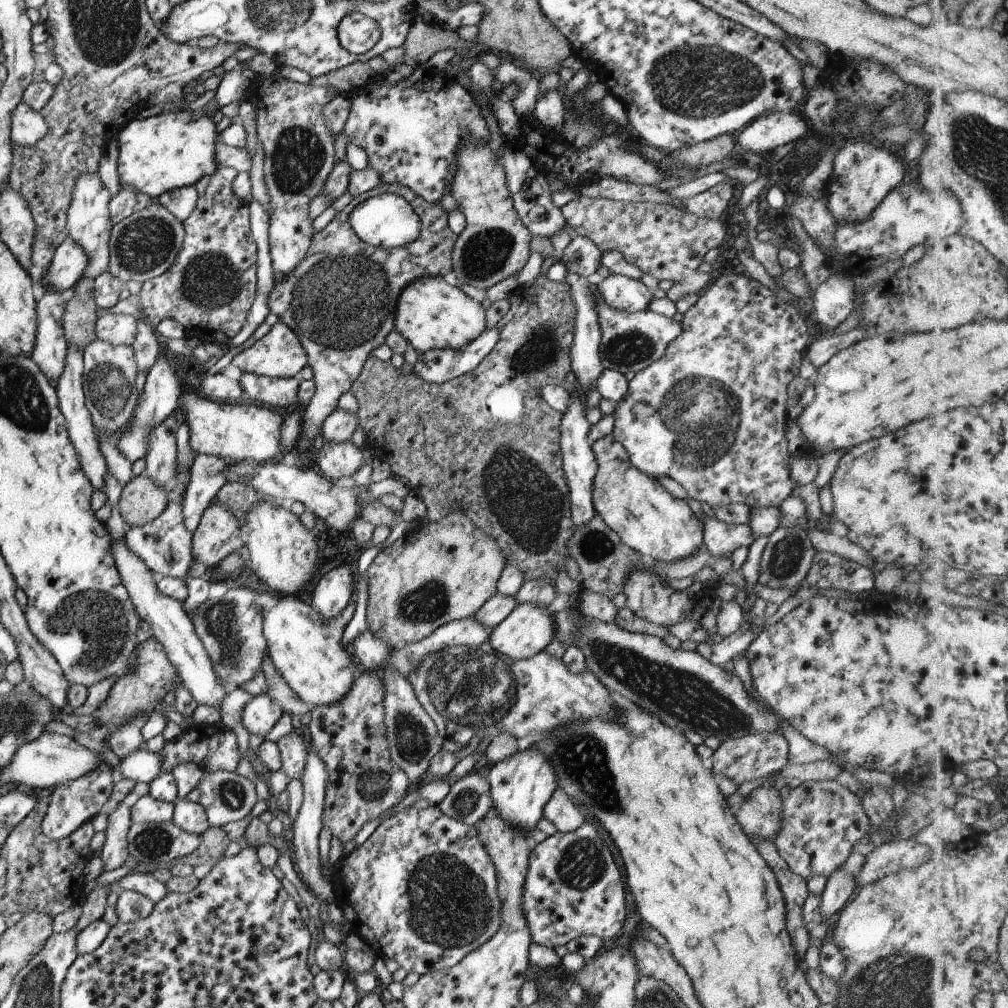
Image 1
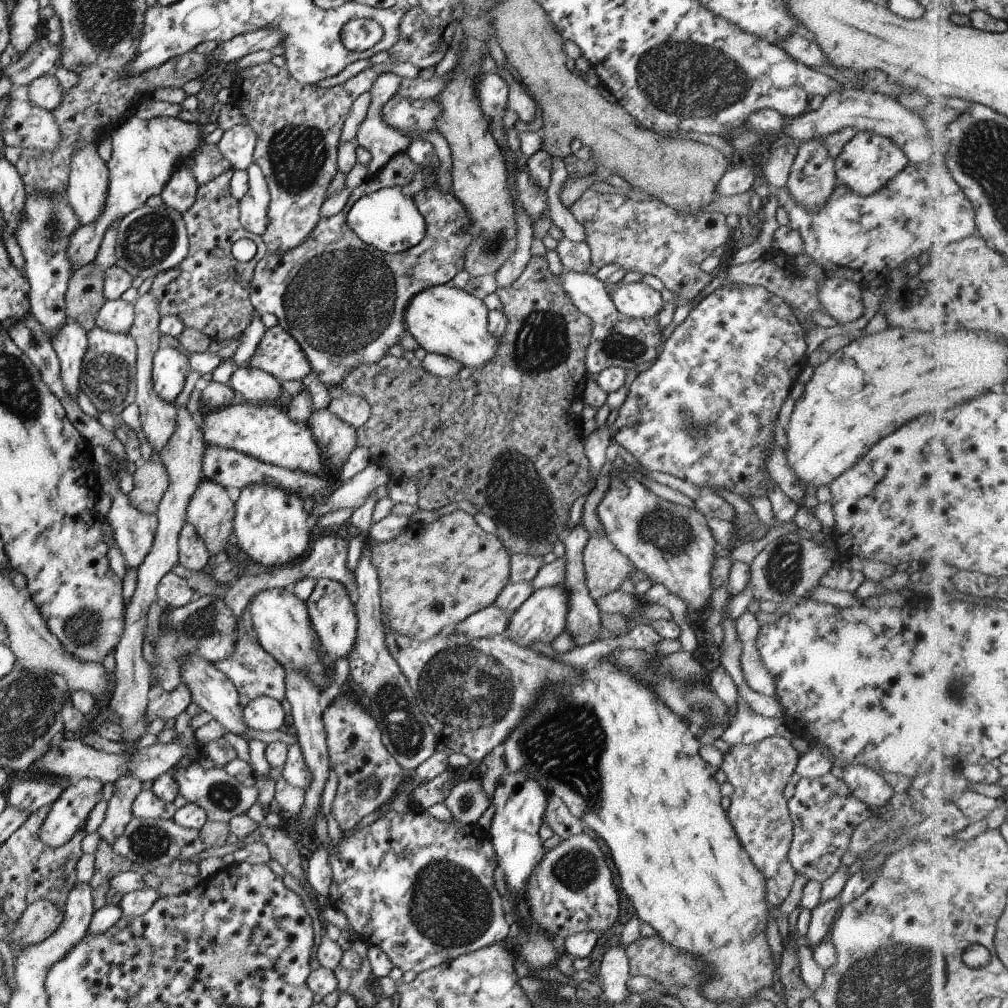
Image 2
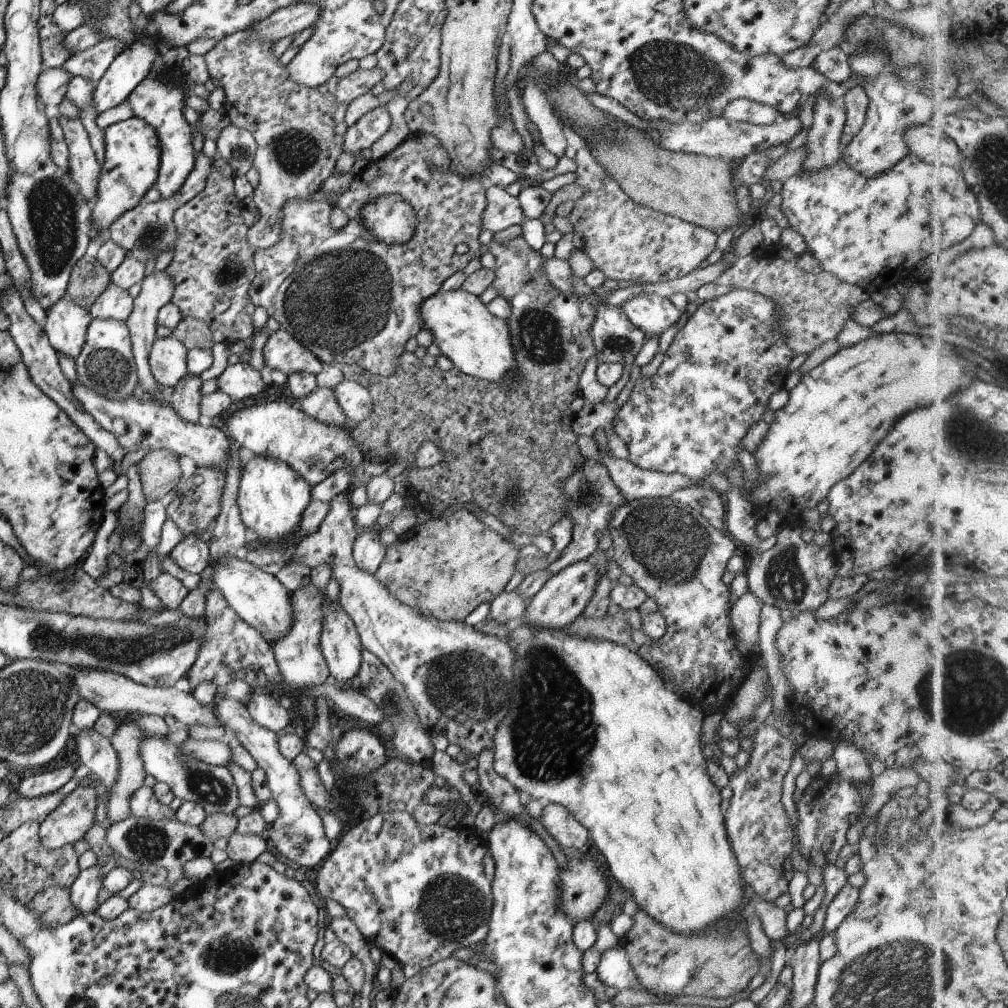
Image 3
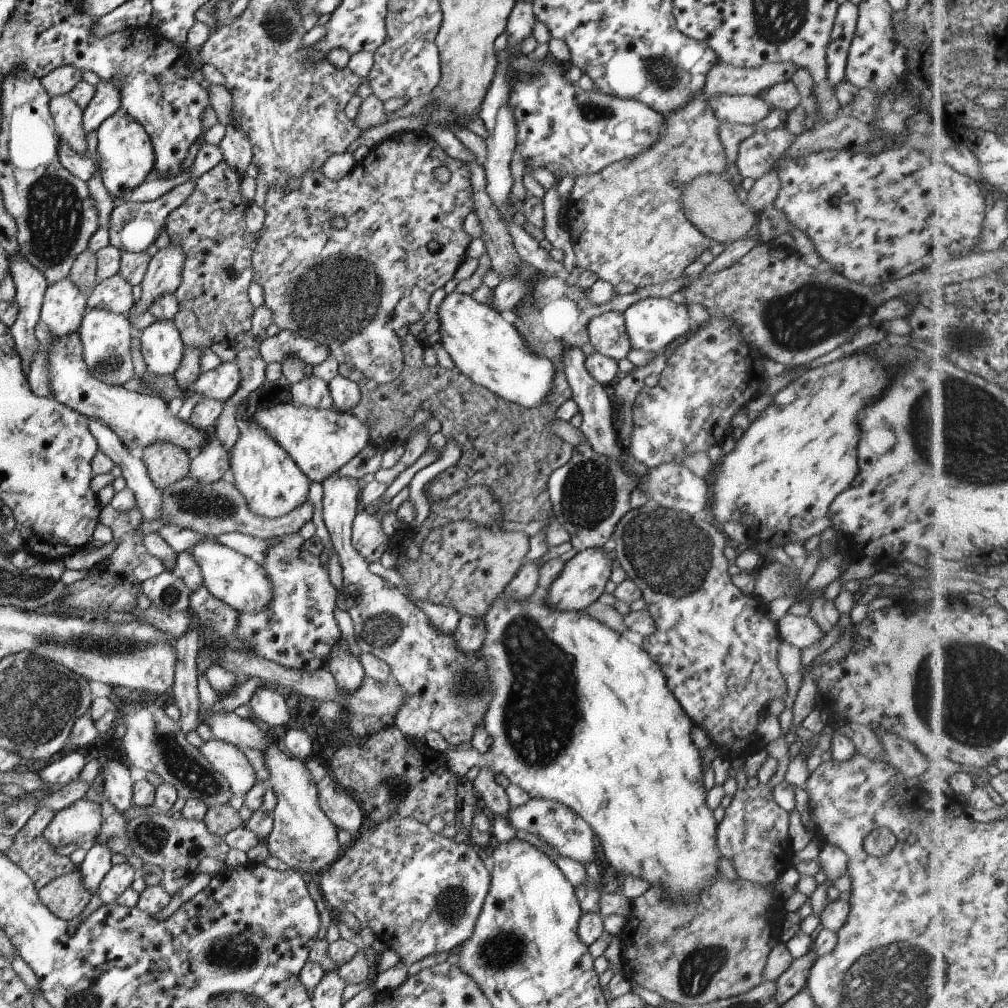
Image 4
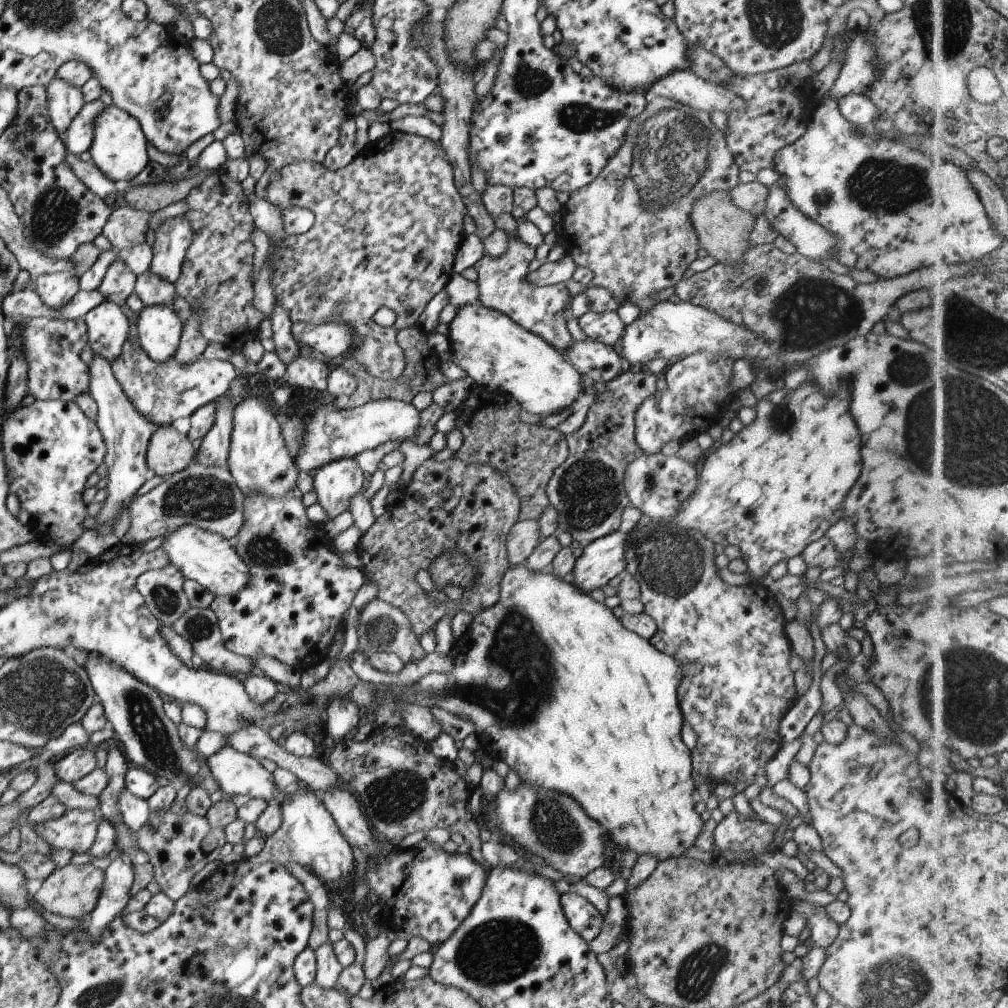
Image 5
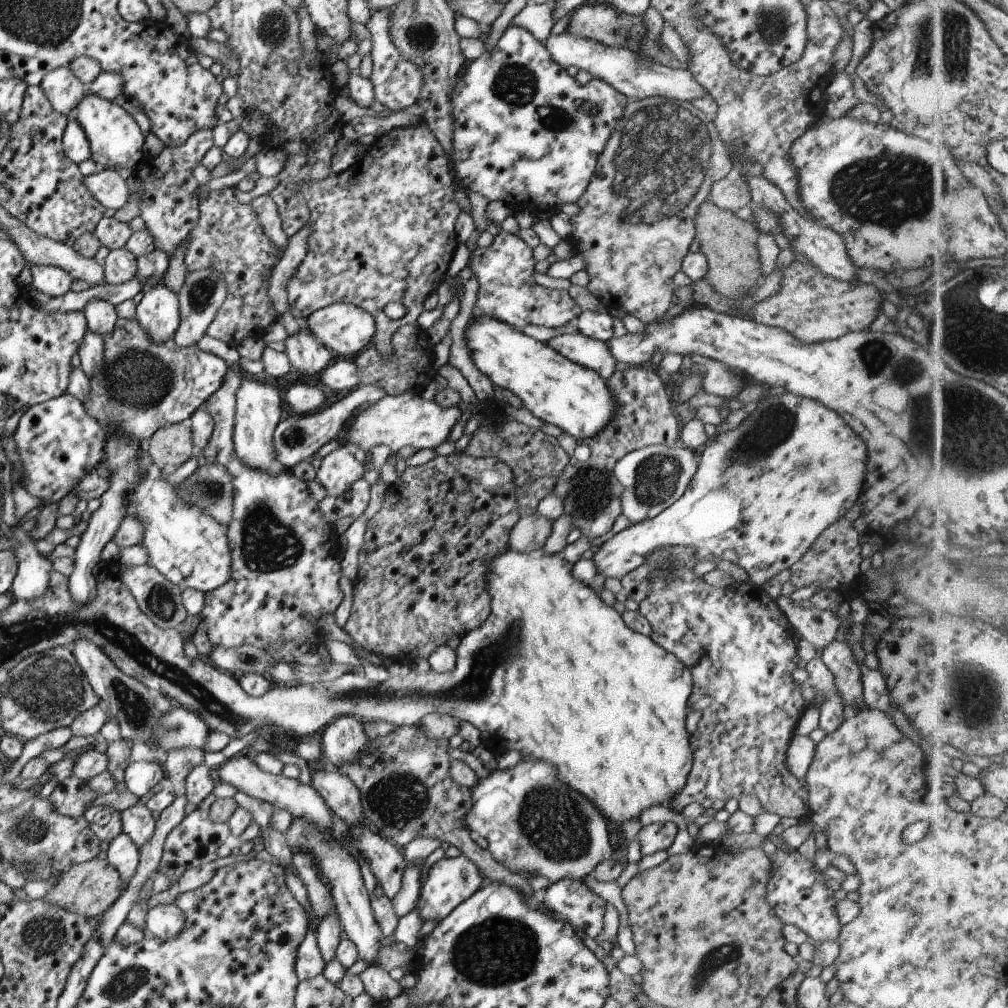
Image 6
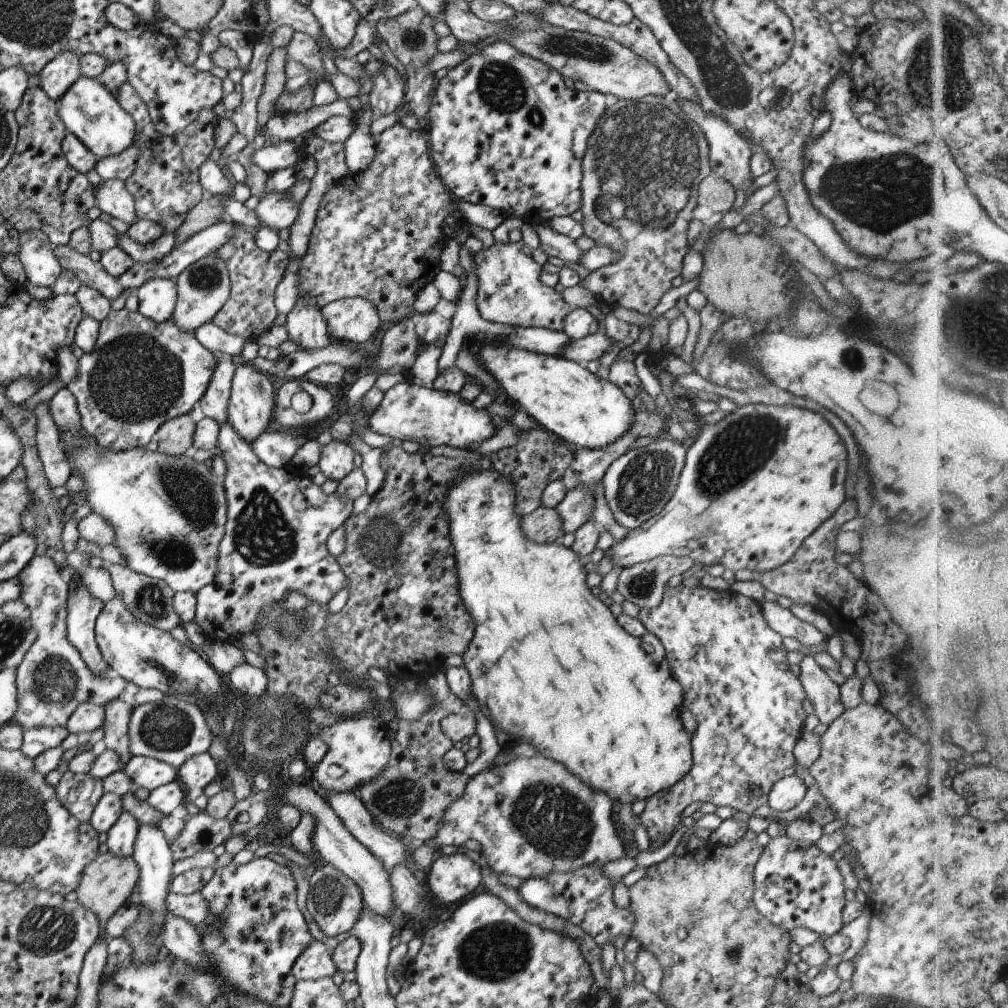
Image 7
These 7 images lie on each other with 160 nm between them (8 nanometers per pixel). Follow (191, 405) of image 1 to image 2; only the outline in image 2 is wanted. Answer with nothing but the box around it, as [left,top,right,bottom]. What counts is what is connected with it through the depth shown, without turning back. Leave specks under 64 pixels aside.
[198,403,327,475]

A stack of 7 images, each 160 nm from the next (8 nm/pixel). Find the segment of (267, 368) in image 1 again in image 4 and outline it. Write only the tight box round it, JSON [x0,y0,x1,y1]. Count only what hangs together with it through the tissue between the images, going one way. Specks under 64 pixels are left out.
[258,329,329,367]

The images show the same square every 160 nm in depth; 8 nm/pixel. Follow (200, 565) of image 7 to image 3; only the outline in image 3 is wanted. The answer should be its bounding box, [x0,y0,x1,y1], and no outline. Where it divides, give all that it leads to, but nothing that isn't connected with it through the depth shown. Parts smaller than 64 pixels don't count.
[208,556,293,642]

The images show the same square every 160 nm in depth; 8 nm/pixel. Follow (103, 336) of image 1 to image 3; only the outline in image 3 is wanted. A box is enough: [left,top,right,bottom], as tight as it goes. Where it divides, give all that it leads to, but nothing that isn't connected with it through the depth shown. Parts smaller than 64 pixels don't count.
[88,284,132,322]

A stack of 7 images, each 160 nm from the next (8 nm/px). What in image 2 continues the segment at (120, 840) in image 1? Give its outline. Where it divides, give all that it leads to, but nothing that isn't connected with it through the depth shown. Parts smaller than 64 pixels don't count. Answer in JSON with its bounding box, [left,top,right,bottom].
[96,777,142,847]

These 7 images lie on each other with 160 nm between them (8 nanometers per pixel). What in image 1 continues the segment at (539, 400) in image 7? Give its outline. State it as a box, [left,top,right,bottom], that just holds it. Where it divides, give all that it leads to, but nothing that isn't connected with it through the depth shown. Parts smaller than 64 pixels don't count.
[394,276,485,353]

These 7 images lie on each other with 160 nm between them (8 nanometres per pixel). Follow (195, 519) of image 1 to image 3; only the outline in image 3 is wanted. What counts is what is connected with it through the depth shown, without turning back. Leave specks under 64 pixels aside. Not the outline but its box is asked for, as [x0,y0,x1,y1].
[168,534,208,575]

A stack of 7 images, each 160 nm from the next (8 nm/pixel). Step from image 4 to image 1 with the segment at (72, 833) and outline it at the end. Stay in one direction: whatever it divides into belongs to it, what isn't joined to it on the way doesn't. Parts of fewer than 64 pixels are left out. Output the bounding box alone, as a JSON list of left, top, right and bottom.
[40,761,115,841]

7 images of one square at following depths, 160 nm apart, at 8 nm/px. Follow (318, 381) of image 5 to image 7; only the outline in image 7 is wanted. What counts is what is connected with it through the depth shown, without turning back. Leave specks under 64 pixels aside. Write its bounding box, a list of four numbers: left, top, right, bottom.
[284,297,331,351]

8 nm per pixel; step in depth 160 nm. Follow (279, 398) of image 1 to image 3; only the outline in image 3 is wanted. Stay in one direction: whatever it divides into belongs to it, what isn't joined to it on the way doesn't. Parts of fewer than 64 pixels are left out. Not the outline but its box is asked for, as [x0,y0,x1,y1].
[216,360,267,402]

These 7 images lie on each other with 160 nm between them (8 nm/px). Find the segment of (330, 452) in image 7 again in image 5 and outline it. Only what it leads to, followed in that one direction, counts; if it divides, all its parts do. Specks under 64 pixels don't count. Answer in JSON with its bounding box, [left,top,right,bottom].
[313,458,363,519]

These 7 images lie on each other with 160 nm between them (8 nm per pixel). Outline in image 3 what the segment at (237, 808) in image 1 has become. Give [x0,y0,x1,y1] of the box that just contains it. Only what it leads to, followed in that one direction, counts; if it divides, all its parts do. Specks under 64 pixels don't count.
[139,732,239,816]

